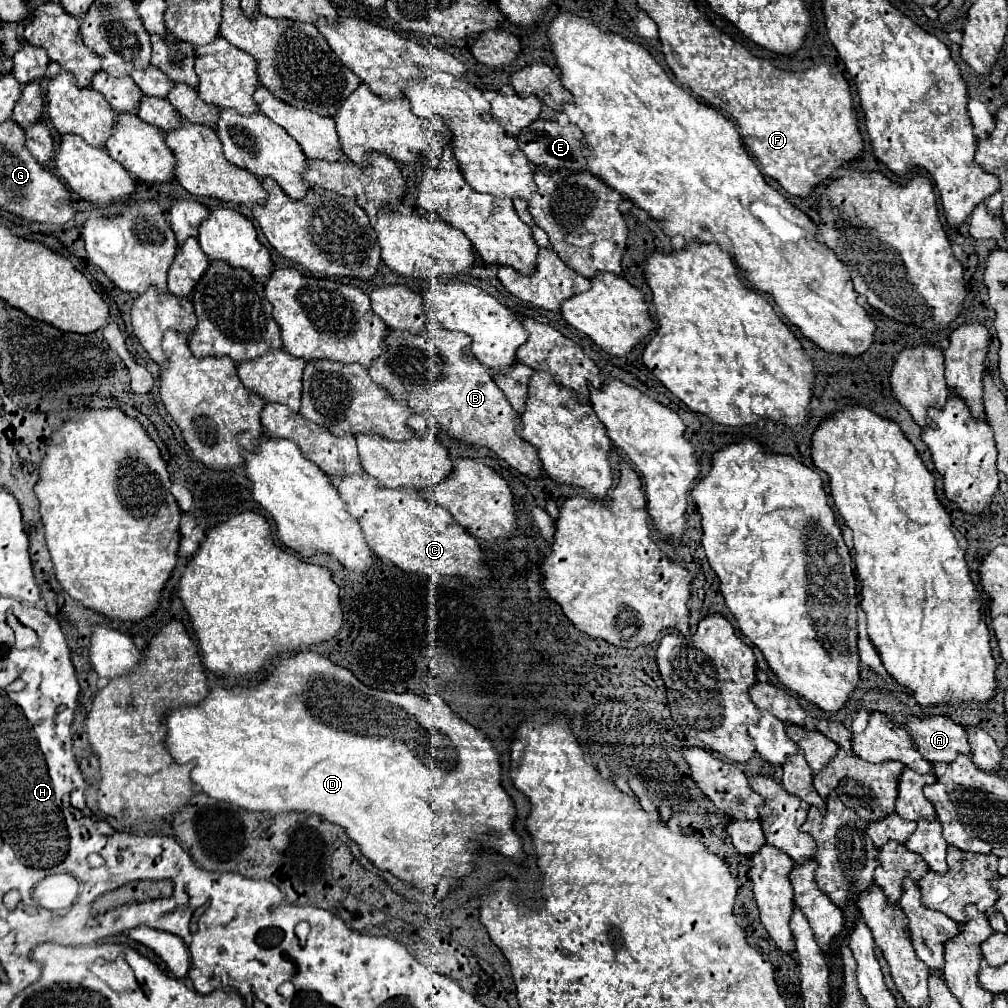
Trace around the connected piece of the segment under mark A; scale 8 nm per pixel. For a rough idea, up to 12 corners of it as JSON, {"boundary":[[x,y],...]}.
{"boundary":[[947,716],[907,718],[919,752],[935,764],[971,756],[963,726]]}

